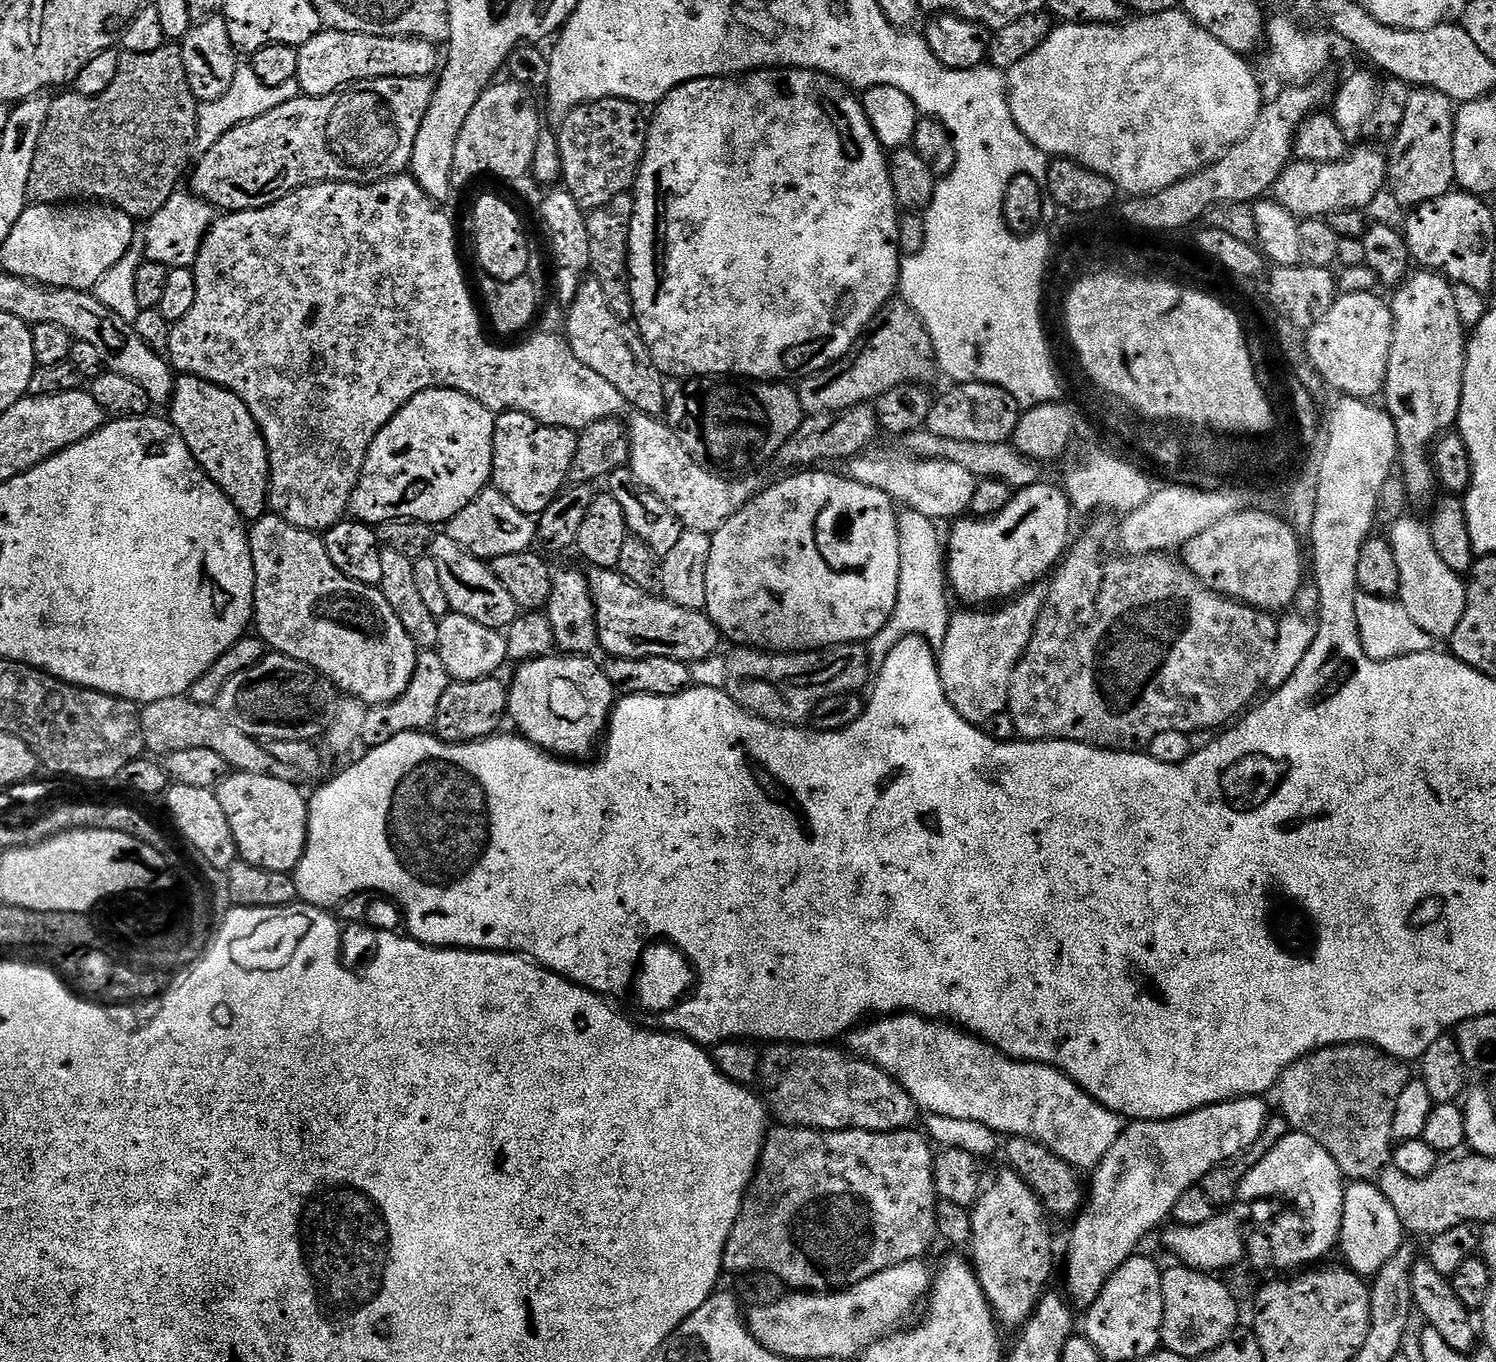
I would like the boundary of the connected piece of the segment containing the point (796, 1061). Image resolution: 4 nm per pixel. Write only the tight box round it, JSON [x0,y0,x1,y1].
[758,1043,918,1132]

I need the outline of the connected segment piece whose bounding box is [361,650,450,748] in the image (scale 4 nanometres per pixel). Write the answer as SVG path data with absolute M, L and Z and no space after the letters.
M421 651L416 658L416 669L410 678L410 684L399 698L389 704L377 704L368 708L366 722L362 722L363 741L368 748L382 746L382 742L390 742L390 738L398 738L398 734L407 732L428 732L434 718L438 714L438 702L442 702L442 694L446 694L450 677L446 666L442 666L439 652Z

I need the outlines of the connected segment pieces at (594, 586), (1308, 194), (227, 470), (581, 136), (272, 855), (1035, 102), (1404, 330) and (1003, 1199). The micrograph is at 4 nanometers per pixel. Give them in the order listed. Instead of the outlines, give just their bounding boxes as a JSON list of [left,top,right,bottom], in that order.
[[587,568,722,665],[1271,146,1390,218],[170,376,269,522],[558,98,649,210],[215,770,308,874],[1006,10,1262,197],[1382,270,1466,501],[968,1168,1052,1331]]

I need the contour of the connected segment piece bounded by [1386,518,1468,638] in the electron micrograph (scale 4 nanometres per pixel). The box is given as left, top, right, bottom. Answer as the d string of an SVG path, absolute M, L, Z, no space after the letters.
M1403 518L1391 525L1386 539L1392 545L1394 562L1397 563L1400 575L1399 603L1404 605L1406 614L1426 630L1433 638L1451 638L1458 622L1462 622L1462 614L1466 610L1468 589L1461 573L1450 570L1442 558L1438 558L1438 550L1434 550L1431 531L1424 528L1416 520Z

